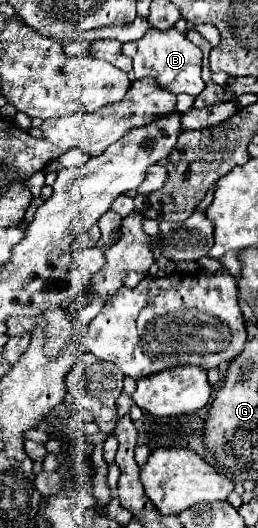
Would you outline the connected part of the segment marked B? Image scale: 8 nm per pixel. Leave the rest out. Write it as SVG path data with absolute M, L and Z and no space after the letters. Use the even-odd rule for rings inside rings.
M150 28L140 40L124 44L122 52L132 58L134 62L134 74L136 78L154 78L158 86L168 88L174 94L190 94L198 96L204 90L204 82L200 78L202 70L202 52L198 46L186 40L182 32L176 28L172 30L154 30Z

